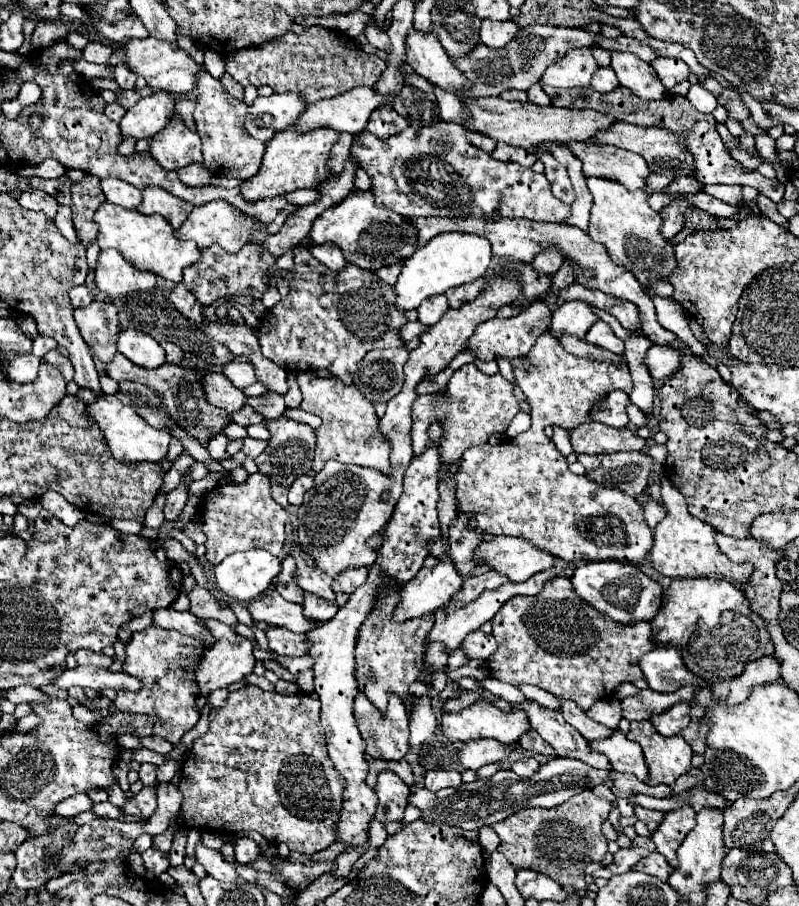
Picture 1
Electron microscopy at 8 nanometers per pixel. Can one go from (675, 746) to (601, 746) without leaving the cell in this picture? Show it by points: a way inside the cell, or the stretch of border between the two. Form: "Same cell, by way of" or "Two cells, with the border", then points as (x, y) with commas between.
Two cells, with the border (626, 735), (627, 739), (637, 742), (639, 745), (641, 745), (641, 749), (643, 750), (643, 755), (649, 770), (649, 780), (647, 782)

